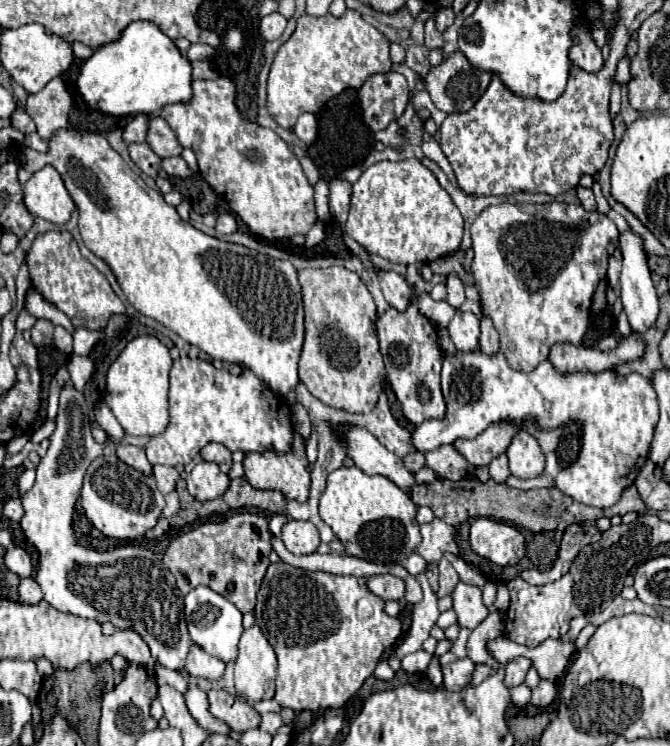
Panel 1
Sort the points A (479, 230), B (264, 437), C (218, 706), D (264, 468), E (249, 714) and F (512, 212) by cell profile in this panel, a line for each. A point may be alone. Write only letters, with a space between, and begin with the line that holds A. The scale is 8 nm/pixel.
A F
B
C E
D

